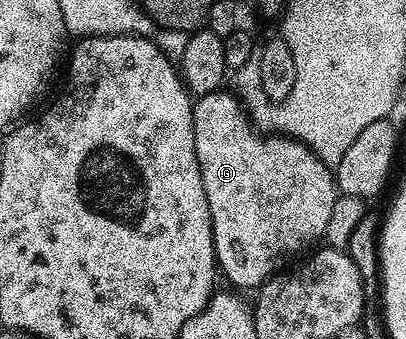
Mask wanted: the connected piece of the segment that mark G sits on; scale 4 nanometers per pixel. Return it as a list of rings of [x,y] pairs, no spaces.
[[[227,91],[209,93],[194,101],[194,114],[192,115],[192,127],[196,139],[196,159],[200,163],[200,179],[204,183],[204,195],[208,199],[208,211],[212,219],[212,235],[214,236],[214,257],[218,260],[218,268],[221,276],[226,276],[233,288],[257,290],[267,279],[273,277],[287,264],[293,253],[301,251],[305,245],[310,245],[314,240],[321,238],[328,227],[328,218],[332,216],[332,203],[340,195],[336,188],[336,177],[331,166],[325,165],[307,145],[294,140],[293,137],[281,135],[263,135],[256,128],[255,122],[248,116],[247,106],[241,105],[232,94]]]

